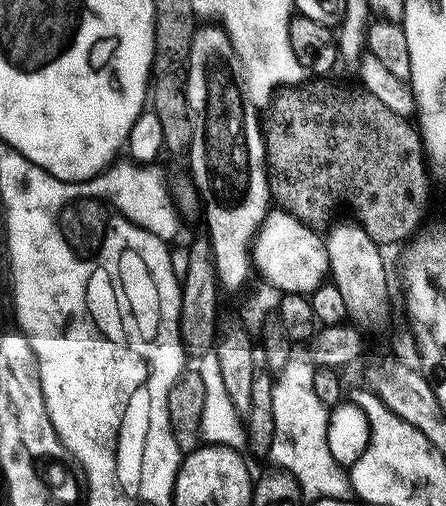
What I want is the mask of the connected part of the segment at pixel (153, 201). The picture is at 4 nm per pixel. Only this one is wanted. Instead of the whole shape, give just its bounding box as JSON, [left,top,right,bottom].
[90,162,182,242]

